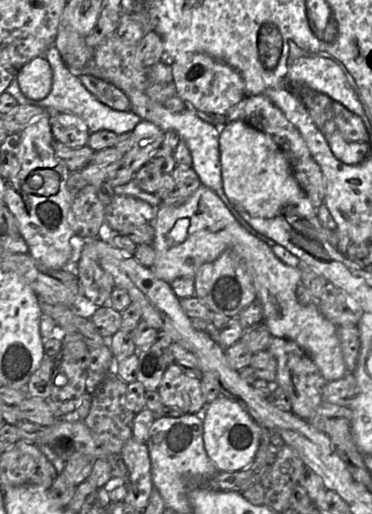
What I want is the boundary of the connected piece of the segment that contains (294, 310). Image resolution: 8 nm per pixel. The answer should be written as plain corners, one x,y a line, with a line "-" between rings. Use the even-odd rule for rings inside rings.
199,188
179,207
160,205
156,217
149,223
154,227
152,247
155,260
150,268
154,275
170,284
177,278
194,278
205,263
216,260
226,249
233,249
250,264
250,274
261,301
264,323
273,337
295,342
314,361
327,382
339,380
348,371
343,359
337,326
319,311
317,301
301,305
296,289
301,283
301,267
290,267
281,262
272,248
251,234
228,210
220,197
210,188

